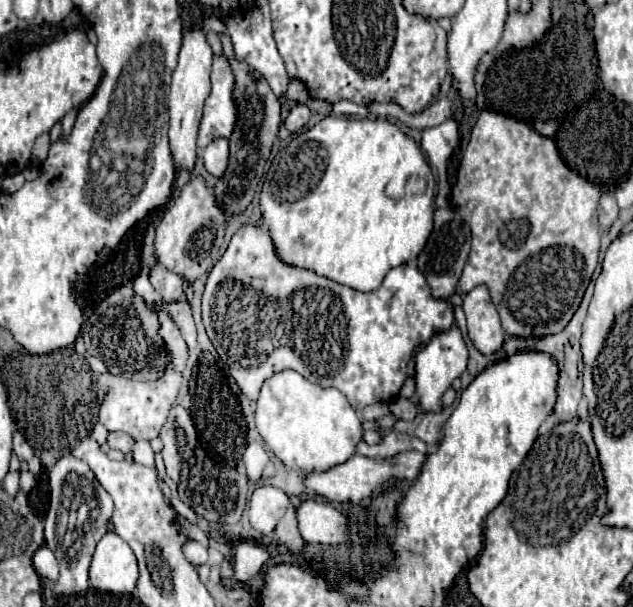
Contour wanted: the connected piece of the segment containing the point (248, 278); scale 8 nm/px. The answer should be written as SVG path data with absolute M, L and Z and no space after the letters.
M247 223L243 225L233 237L231 237L231 243L227 247L227 251L223 253L223 257L219 259L219 263L213 267L213 271L209 273L209 279L207 279L207 285L205 285L205 293L203 293L203 323L207 327L207 335L213 343L213 347L217 349L219 357L229 365L229 371L233 375L233 379L237 381L237 385L241 387L241 391L251 399L255 401L257 395L259 395L259 389L263 385L265 379L269 379L273 373L277 371L283 371L283 369L295 369L297 373L301 373L305 379L309 379L311 383L315 385L321 385L321 387L335 387L339 389L347 401L351 403L351 407L355 411L361 411L365 409L367 405L371 403L377 403L377 401L389 401L393 399L403 381L405 381L405 369L407 369L407 363L415 351L417 345L421 343L427 343L431 341L431 337L437 333L437 331L447 331L455 325L455 317L453 317L453 309L449 307L447 301L443 299L435 299L431 295L431 287L427 285L427 279L423 277L423 273L419 273L419 269L415 265L399 265L395 269L391 269L383 281L383 285L377 289L377 291L371 291L371 293L361 293L361 291L355 291L351 287L345 287L345 285L339 285L331 279L325 279L325 277L319 277L317 273L313 271L307 271L307 269L299 269L299 267L293 267L293 265L287 265L285 261L279 259L279 255L275 253L275 245L271 241L271 235L269 235L269 229L265 225L253 225L253 223Z

